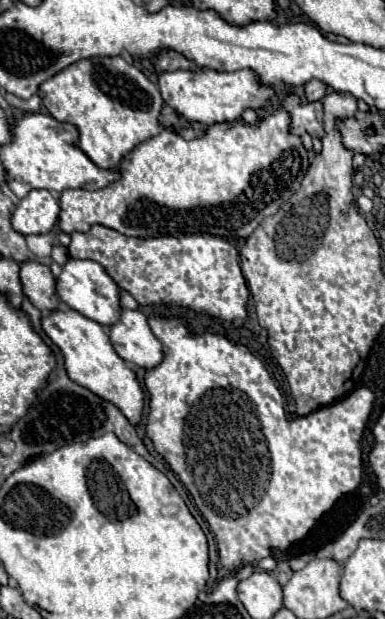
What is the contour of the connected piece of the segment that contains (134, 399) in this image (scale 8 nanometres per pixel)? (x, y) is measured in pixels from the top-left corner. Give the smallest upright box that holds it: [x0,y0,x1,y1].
[43,308,145,426]

